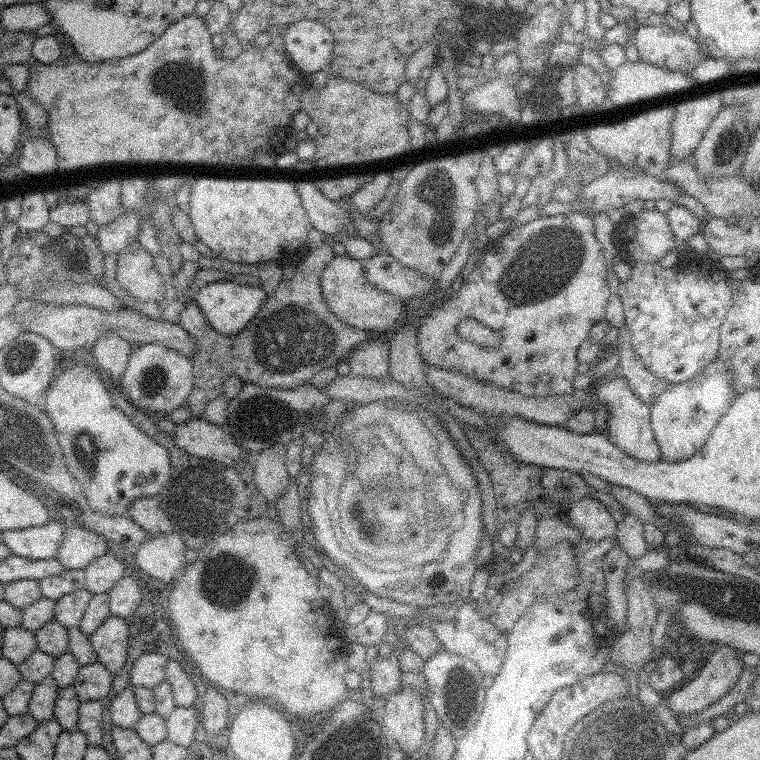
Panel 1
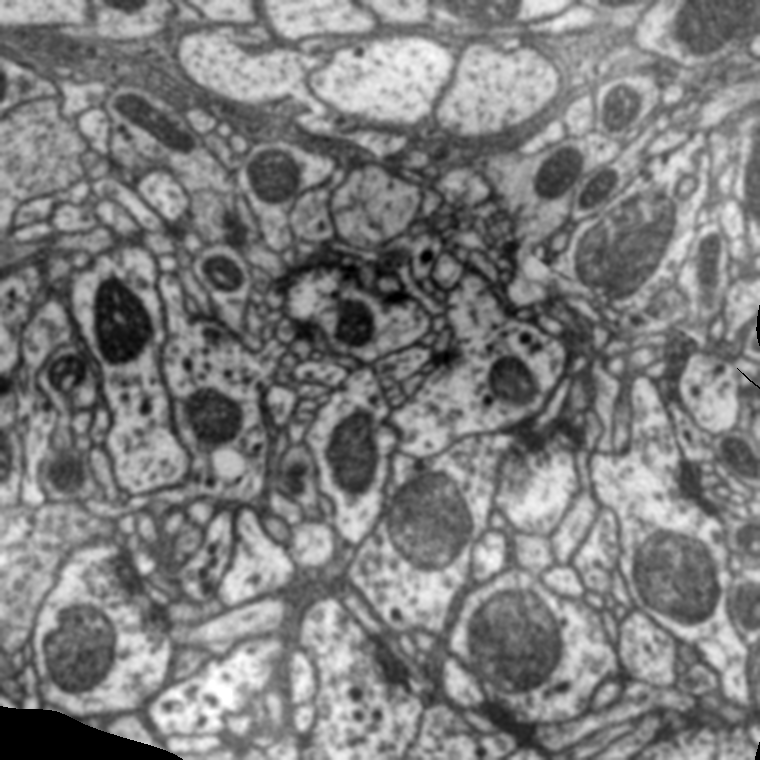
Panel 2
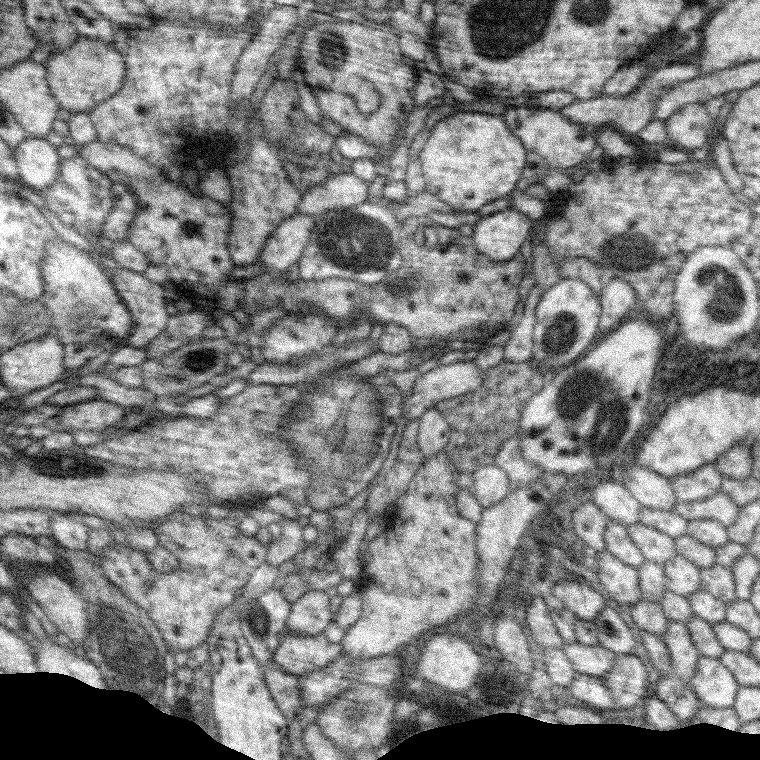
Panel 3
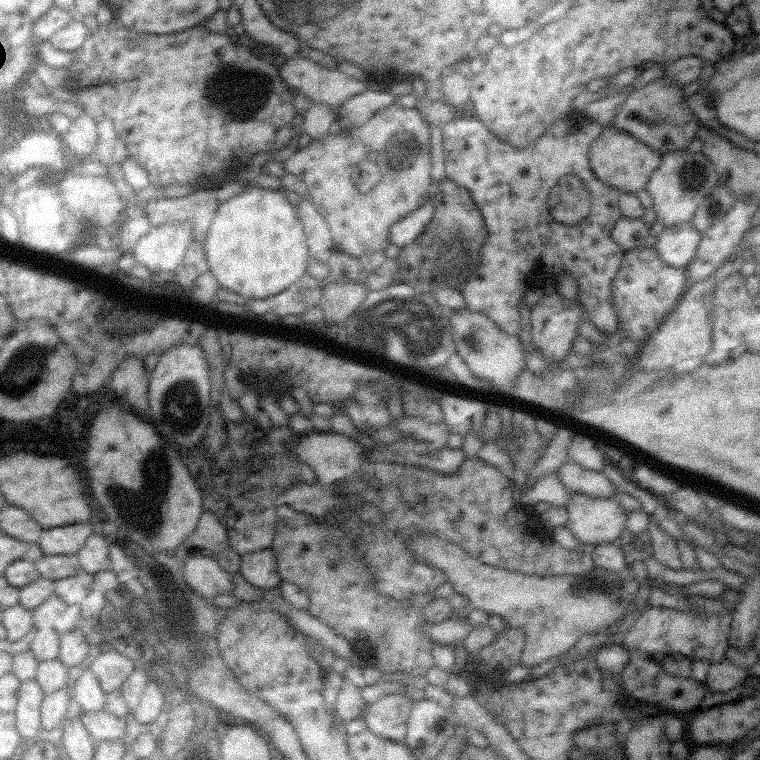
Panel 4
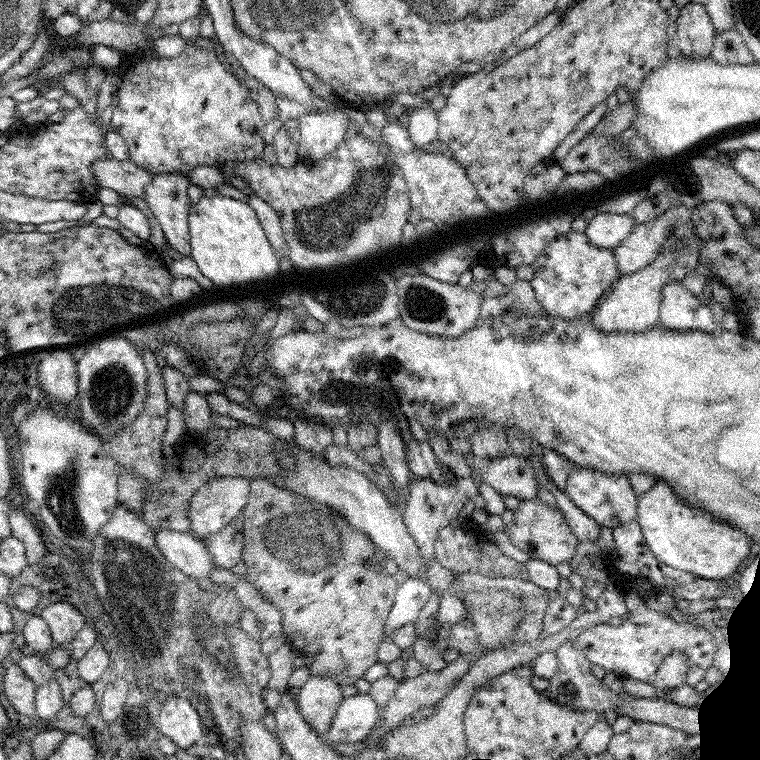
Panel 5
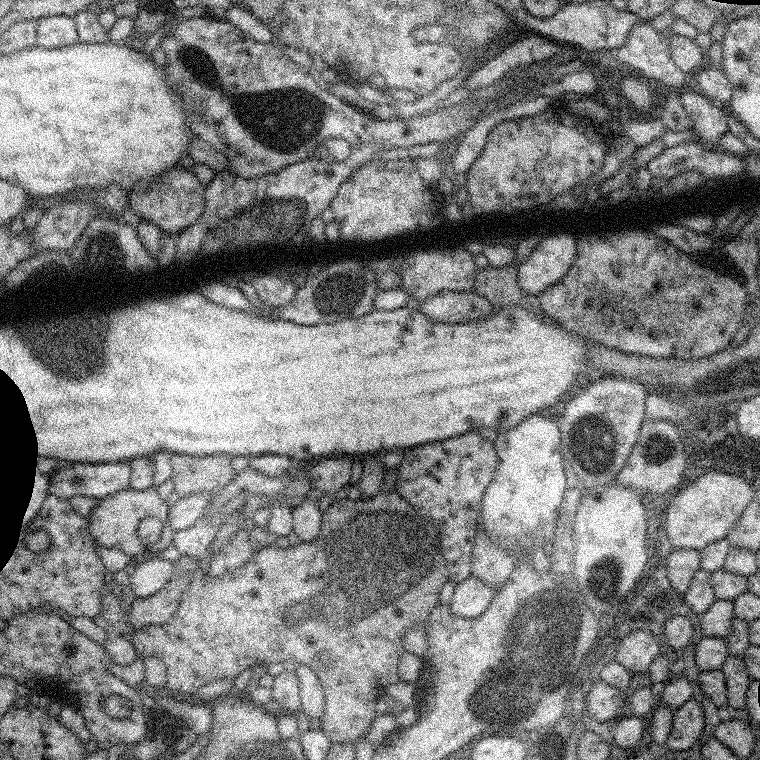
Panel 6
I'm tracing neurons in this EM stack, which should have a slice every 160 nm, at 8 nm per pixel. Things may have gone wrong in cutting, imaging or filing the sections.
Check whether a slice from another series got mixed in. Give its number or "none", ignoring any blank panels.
2

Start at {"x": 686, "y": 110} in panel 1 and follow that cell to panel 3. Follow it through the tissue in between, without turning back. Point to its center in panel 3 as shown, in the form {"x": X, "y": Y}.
{"x": 25, "y": 90}

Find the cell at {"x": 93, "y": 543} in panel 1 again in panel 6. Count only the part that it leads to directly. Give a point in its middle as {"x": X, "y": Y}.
{"x": 754, "y": 532}

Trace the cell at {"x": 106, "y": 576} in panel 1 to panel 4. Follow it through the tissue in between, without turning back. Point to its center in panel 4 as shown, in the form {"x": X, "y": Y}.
{"x": 94, "y": 557}

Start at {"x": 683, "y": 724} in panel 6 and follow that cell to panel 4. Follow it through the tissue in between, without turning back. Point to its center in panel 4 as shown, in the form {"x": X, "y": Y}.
{"x": 80, "y": 747}

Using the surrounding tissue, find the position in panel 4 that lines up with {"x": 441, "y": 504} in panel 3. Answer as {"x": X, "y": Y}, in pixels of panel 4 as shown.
{"x": 241, "y": 593}

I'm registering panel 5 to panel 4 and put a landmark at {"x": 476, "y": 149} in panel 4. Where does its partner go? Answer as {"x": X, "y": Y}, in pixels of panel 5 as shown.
{"x": 446, "y": 184}

